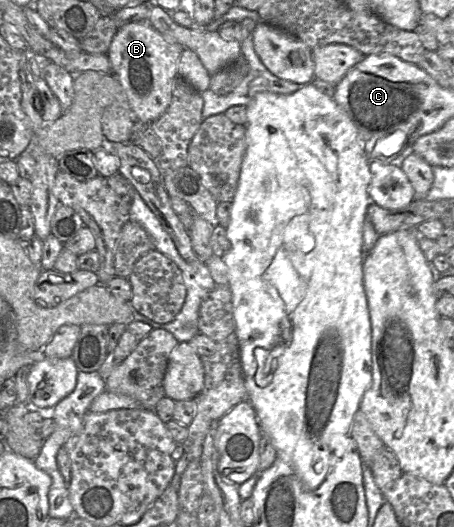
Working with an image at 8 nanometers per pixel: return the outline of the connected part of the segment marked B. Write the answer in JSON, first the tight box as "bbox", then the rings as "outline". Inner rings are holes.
{"bbox":[107,21,185,122],"outline":[[[137,21],[118,28],[107,52],[113,75],[121,83],[132,113],[137,120],[153,122],[163,115],[171,103],[178,62],[185,48],[170,43],[149,21]]]}

